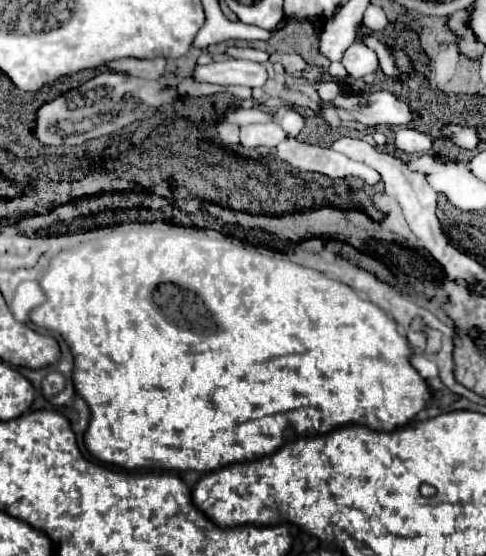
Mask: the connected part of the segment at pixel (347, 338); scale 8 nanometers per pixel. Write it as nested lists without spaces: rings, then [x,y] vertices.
[[[157,225],[113,233],[91,243],[83,243],[73,251],[61,251],[49,261],[47,269],[39,277],[39,285],[45,293],[45,303],[35,307],[29,313],[29,319],[37,327],[59,333],[73,353],[75,393],[85,399],[91,411],[83,441],[93,457],[105,463],[121,465],[125,469],[165,467],[205,473],[231,463],[261,459],[275,453],[293,437],[323,435],[339,425],[361,425],[375,431],[393,431],[401,425],[411,423],[413,415],[417,415],[425,407],[425,401],[431,397],[431,393],[425,379],[409,365],[413,349],[407,343],[405,335],[397,331],[397,323],[383,309],[367,299],[361,299],[359,293],[345,283],[329,279],[315,269],[267,257],[247,247],[239,247],[235,239],[201,237],[199,233],[201,231],[193,227],[173,227],[171,231],[163,231]]]

